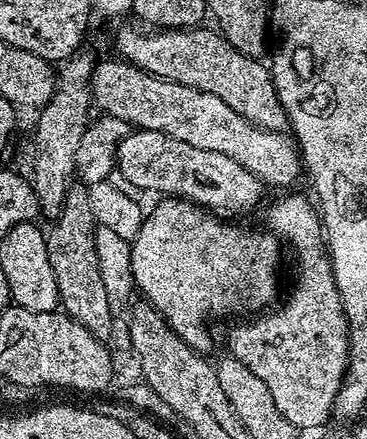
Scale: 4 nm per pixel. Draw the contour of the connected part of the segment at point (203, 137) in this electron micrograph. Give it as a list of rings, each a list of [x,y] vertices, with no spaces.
[[[98,61],[92,76],[92,101],[101,105],[108,117],[123,120],[138,130],[167,132],[167,136],[175,136],[175,140],[187,140],[187,144],[194,148],[220,152],[236,163],[243,164],[251,176],[259,176],[266,187],[296,187],[293,185],[297,177],[302,177],[303,163],[296,141],[288,133],[276,134],[243,120],[243,116],[239,116],[231,104],[223,104],[223,100],[219,100],[219,96],[211,96],[211,92],[187,88],[187,84],[175,84],[140,70],[132,62],[116,61]]]

